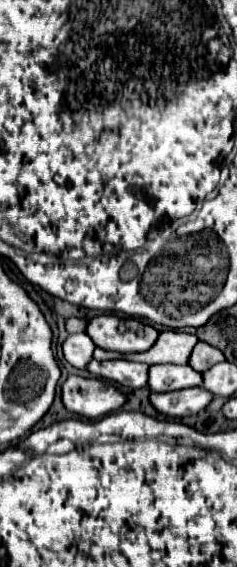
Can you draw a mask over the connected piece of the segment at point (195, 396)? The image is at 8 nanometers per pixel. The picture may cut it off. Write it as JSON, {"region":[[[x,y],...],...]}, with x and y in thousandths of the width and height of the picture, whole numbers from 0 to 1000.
{"region":[[[781,684],[781,688],[738,688],[738,691],[679,691],[629,695],[637,716],[722,737],[747,734],[806,734],[857,723],[890,709],[890,695],[865,691],[857,684]]]}

